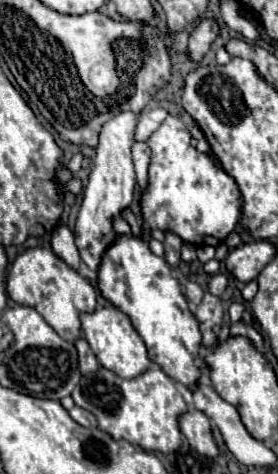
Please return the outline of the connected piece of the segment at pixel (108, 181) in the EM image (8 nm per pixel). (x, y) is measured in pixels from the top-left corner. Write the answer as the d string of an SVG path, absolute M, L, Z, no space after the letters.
M122 111L110 121L104 123L100 129L100 141L96 147L96 157L90 173L90 181L84 189L84 201L76 219L76 247L80 253L80 259L96 271L100 265L100 257L104 249L116 239L116 231L112 229L112 217L120 215L124 207L128 207L134 199L134 165L132 165L132 143L134 143L134 131L136 131L138 115L132 111Z

